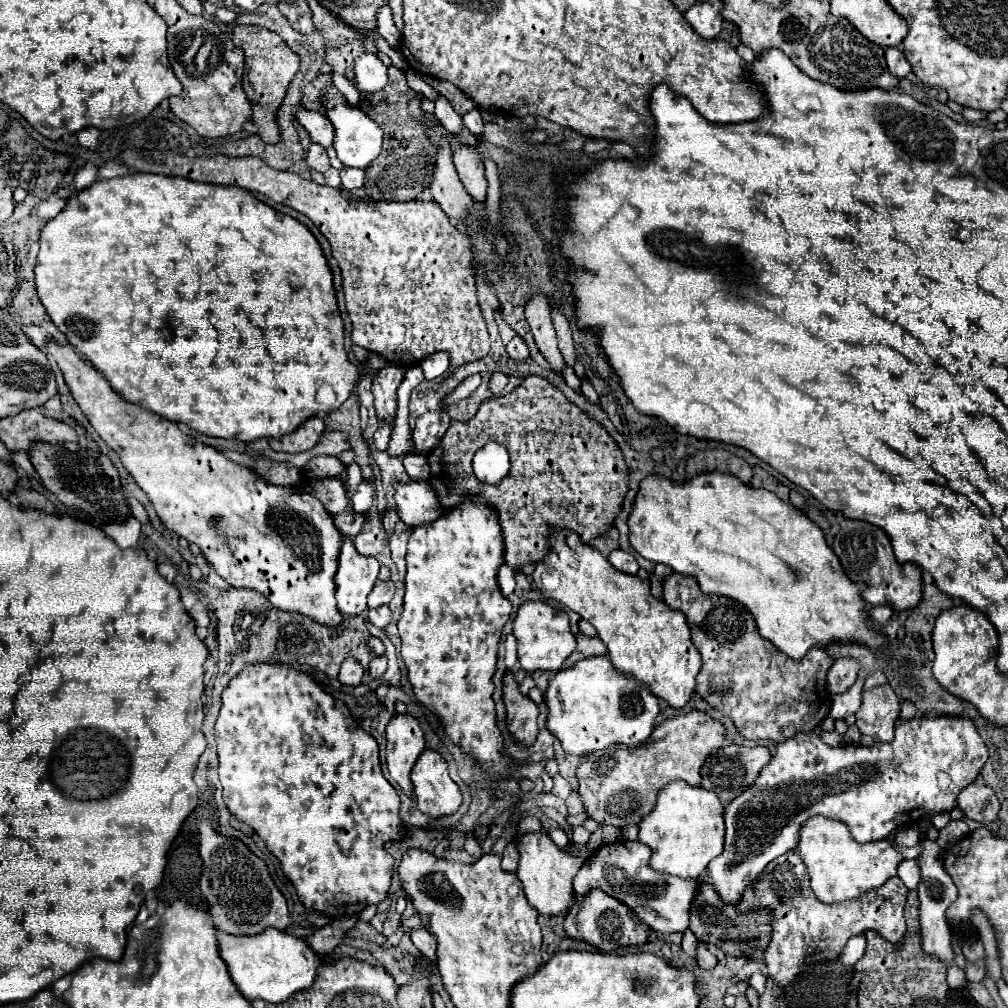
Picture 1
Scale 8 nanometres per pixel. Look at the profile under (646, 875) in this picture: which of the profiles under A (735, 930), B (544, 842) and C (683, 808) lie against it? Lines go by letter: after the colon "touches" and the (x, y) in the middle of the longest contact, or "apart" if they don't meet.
A: touches (691, 904)
B: touches (575, 875)
C: touches (656, 869)

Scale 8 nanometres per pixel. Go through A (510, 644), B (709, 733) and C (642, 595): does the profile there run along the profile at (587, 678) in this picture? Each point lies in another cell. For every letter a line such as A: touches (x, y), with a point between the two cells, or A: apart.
A: apart
B: touches (622, 744)
C: touches (632, 676)

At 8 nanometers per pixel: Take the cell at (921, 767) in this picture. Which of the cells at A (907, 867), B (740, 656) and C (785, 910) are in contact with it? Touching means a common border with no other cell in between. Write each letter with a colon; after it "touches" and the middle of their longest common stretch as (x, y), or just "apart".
A: apart
B: touches (794, 735)
C: touches (768, 863)

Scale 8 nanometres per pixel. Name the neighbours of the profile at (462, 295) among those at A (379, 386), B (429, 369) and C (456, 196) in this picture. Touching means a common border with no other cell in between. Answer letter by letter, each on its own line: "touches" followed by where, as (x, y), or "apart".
A: touches (397, 365)
B: touches (434, 353)
C: touches (443, 211)

